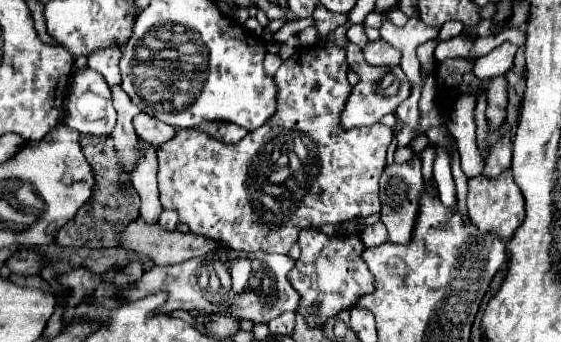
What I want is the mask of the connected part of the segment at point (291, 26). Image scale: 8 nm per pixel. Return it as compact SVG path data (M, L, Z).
M313 17L293 20L290 23L285 23L278 32L274 33L272 40L279 43L284 43L290 36L296 35L298 32L303 31L306 27L313 25Z

